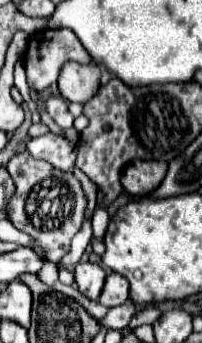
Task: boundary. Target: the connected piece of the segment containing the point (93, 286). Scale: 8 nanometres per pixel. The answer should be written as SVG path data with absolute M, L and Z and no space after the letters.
M81 262L75 268L75 282L79 286L79 290L91 298L97 300L105 282L105 270L99 264L91 264L91 262Z

